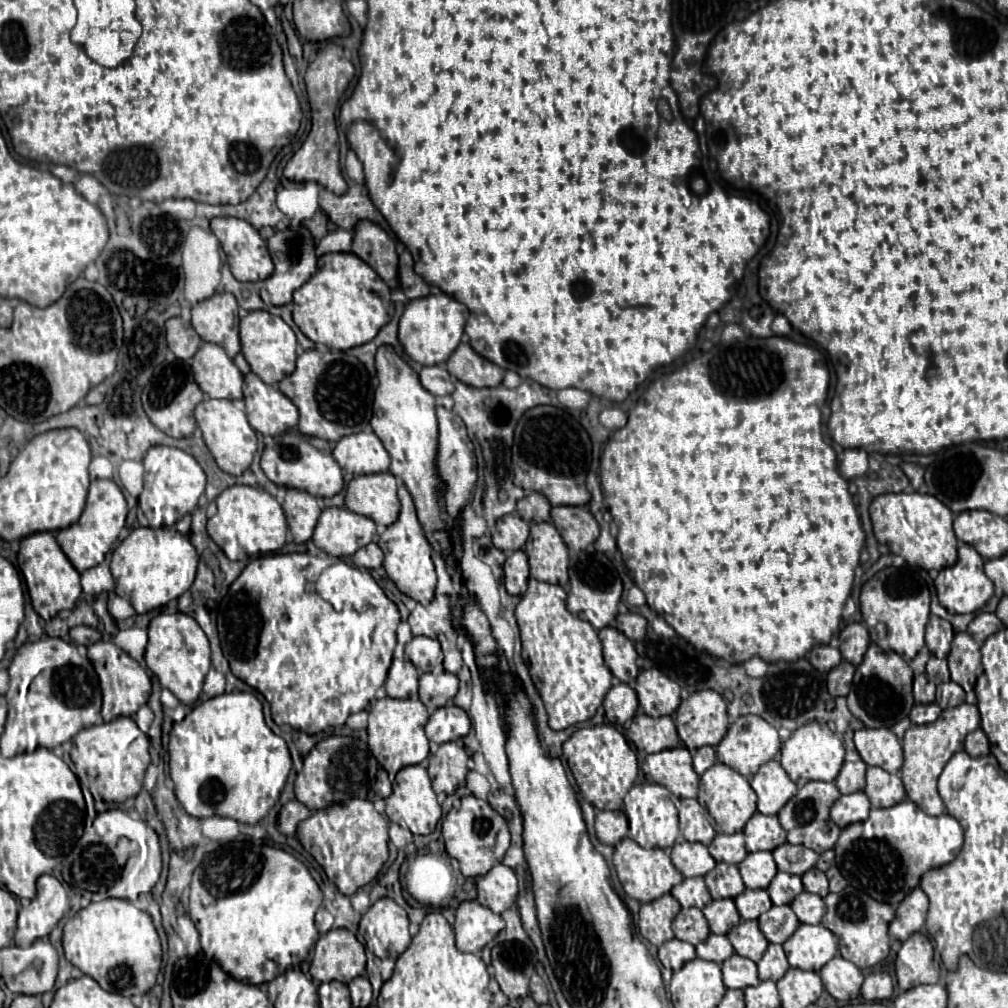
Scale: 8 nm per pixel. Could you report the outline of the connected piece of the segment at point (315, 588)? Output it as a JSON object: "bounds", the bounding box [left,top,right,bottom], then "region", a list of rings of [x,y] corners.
{"bounds":[217,551,397,734],"region":[[[308,551],[253,558],[229,586],[217,614],[219,640],[231,672],[265,696],[275,724],[289,724],[307,734],[341,726],[349,714],[367,708],[387,678],[397,624],[397,606],[385,596],[369,572],[361,572],[341,558]]]}

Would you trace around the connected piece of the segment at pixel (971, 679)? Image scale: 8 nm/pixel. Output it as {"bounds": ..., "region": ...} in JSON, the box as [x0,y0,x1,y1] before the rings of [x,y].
{"bounds":[949,632,981,704],"region":[[[955,632],[955,638],[951,642],[951,652],[949,652],[949,670],[951,670],[951,680],[955,680],[963,690],[967,692],[967,702],[975,704],[975,680],[977,680],[977,668],[981,666],[981,644],[973,640],[971,634],[967,632]]]}

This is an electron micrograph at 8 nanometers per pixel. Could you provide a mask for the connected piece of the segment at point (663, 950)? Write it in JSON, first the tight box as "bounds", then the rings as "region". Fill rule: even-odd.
{"bounds":[657,940,695,970],"region":[[[667,940],[663,946],[657,946],[658,959],[662,964],[665,964],[667,968],[671,970],[679,970],[685,962],[693,960],[695,958],[695,946],[691,946],[689,942],[683,942],[683,940]]]}

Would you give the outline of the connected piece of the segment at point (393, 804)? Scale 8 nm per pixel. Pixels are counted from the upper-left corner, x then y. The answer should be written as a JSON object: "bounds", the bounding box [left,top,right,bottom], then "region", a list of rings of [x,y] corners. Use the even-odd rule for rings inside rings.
{"bounds":[385,764,441,834],"region":[[[421,764],[407,766],[397,772],[397,778],[393,782],[393,794],[385,800],[387,804],[387,818],[413,834],[431,834],[441,818],[441,806],[437,802],[437,796],[431,788],[431,780],[427,776],[427,770]]]}

